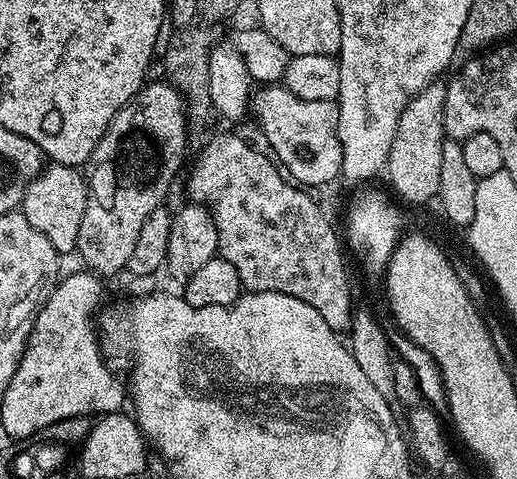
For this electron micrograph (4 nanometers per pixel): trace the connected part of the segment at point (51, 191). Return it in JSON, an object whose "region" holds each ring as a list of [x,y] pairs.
{"region":[[[48,164],[26,188],[22,213],[34,228],[38,228],[38,232],[42,232],[42,236],[46,236],[46,240],[50,240],[50,244],[54,244],[57,254],[71,254],[76,248],[78,224],[82,224],[87,203],[85,175],[75,166]]]}

